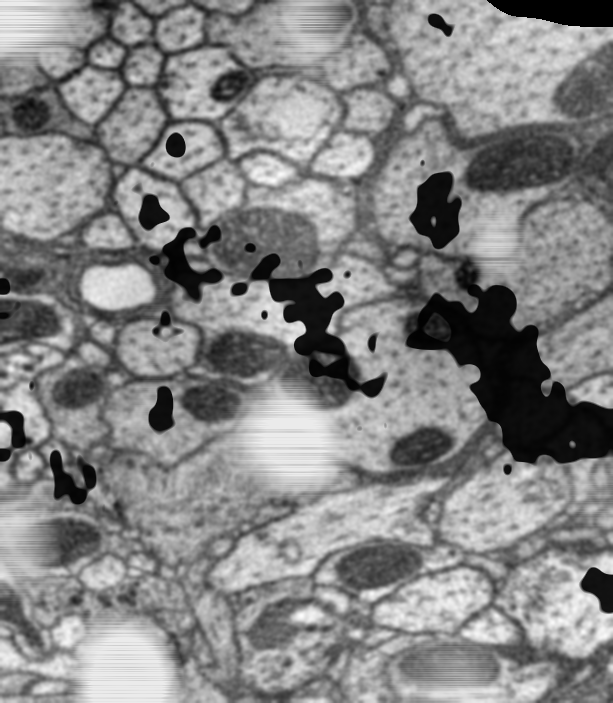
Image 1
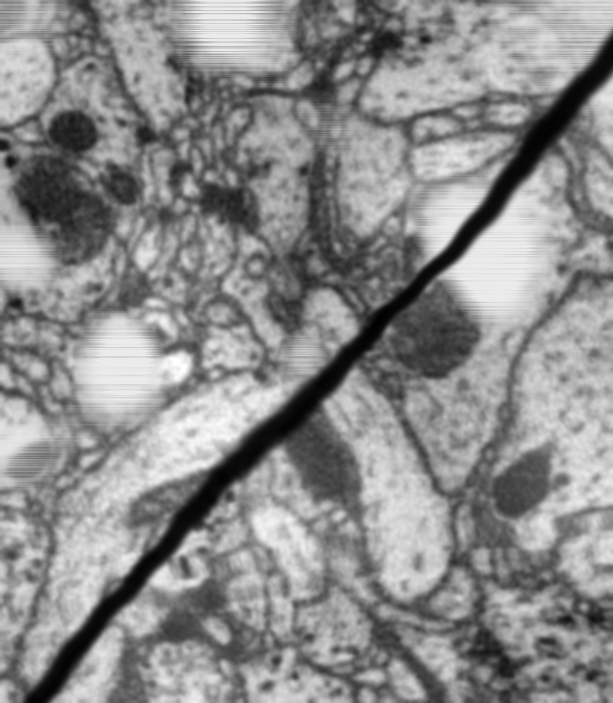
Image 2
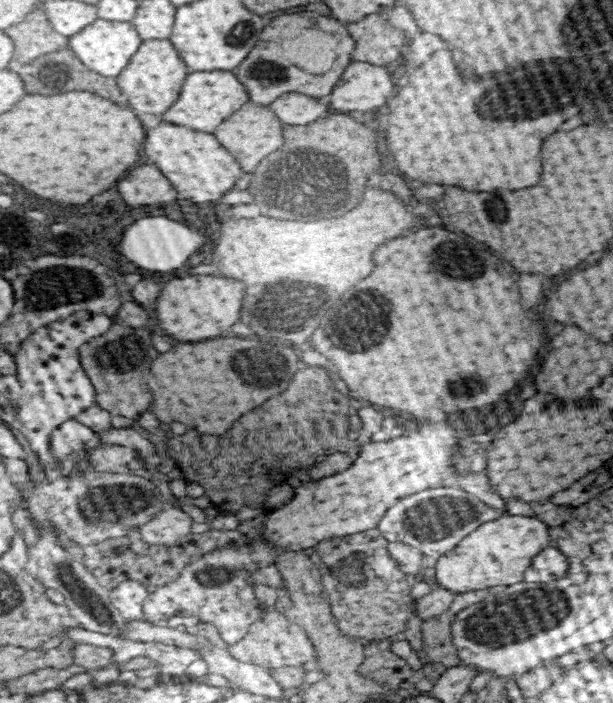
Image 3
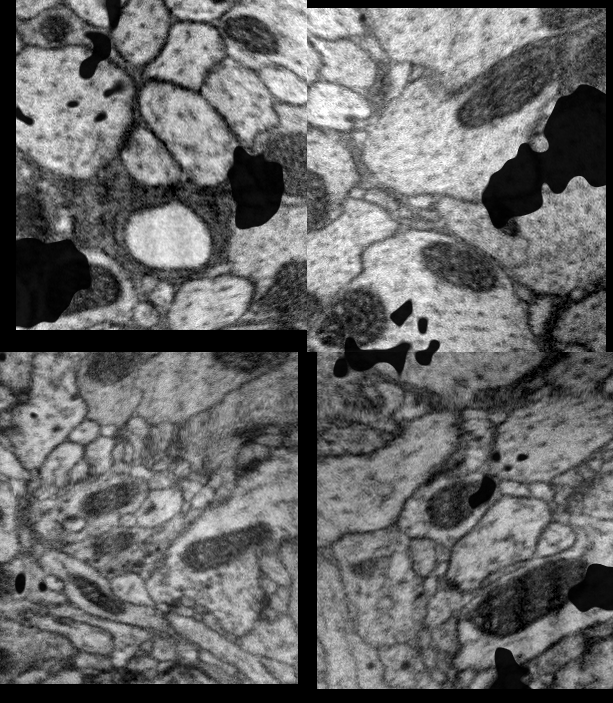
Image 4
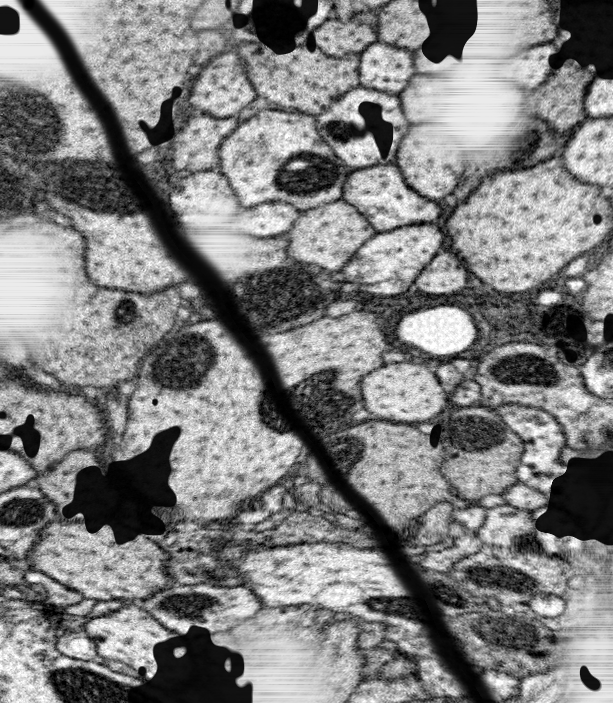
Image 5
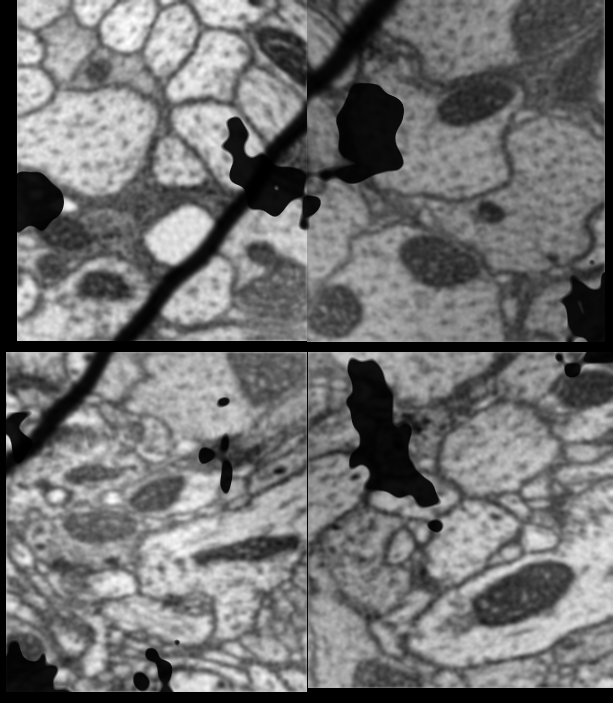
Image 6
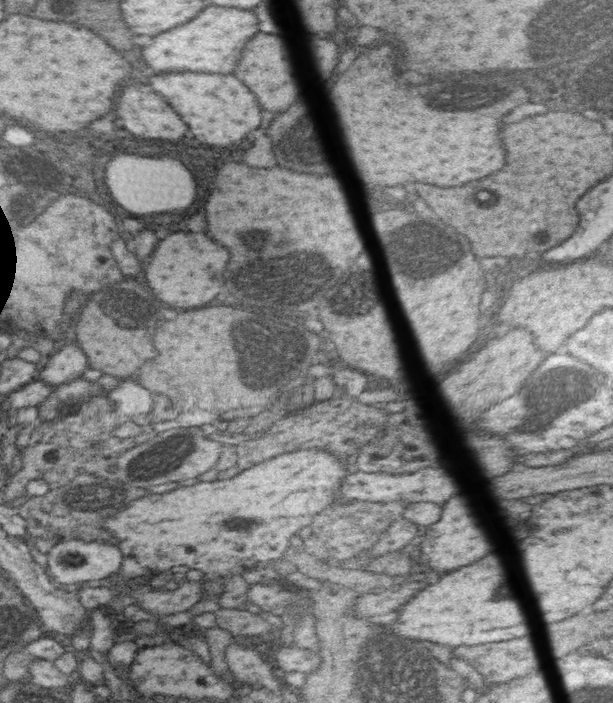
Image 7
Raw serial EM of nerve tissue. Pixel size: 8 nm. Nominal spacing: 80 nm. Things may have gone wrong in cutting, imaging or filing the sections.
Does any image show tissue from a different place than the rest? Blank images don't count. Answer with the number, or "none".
2

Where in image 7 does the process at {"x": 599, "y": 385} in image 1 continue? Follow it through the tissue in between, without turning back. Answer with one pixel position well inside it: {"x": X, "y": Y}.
{"x": 612, "y": 339}

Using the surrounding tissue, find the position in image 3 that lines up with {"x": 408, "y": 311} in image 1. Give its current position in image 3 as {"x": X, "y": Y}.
{"x": 439, "y": 241}

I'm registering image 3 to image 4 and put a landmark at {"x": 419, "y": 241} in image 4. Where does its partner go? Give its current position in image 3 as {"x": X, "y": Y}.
{"x": 425, "y": 242}

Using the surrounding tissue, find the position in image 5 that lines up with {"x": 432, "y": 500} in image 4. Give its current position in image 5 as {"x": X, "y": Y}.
{"x": 215, "y": 597}

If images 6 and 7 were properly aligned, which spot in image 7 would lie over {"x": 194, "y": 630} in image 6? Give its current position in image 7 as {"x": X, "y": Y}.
{"x": 170, "y": 605}

